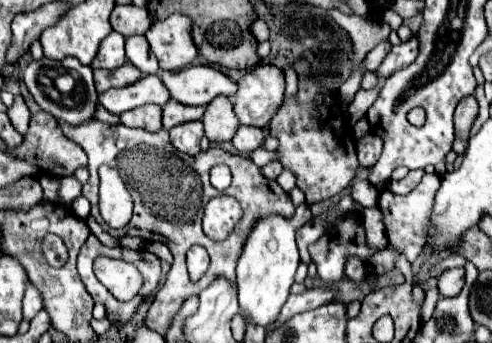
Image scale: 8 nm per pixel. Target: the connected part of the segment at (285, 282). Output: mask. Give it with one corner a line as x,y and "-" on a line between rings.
308,205
296,207
292,217
282,215
264,215
256,219
238,259
236,277
238,277
238,303
242,313
246,313
254,323
266,327
276,319
280,307
286,303
290,295
290,287
294,283
294,273
300,265
300,253
296,245
296,231
304,227
312,219

